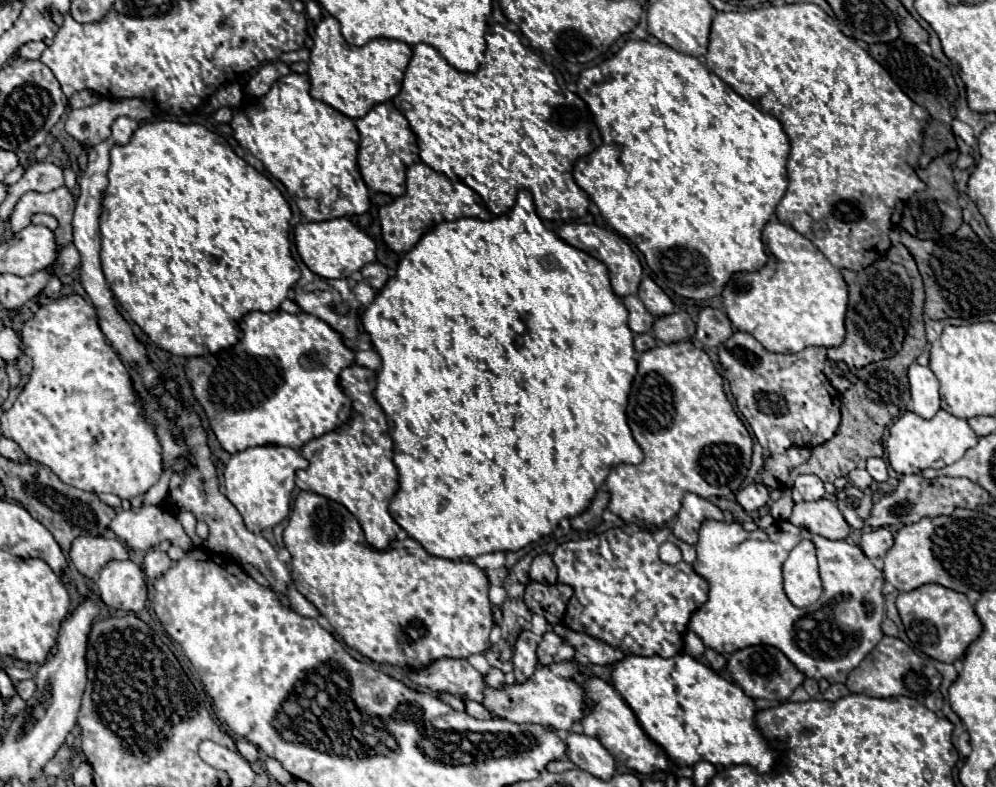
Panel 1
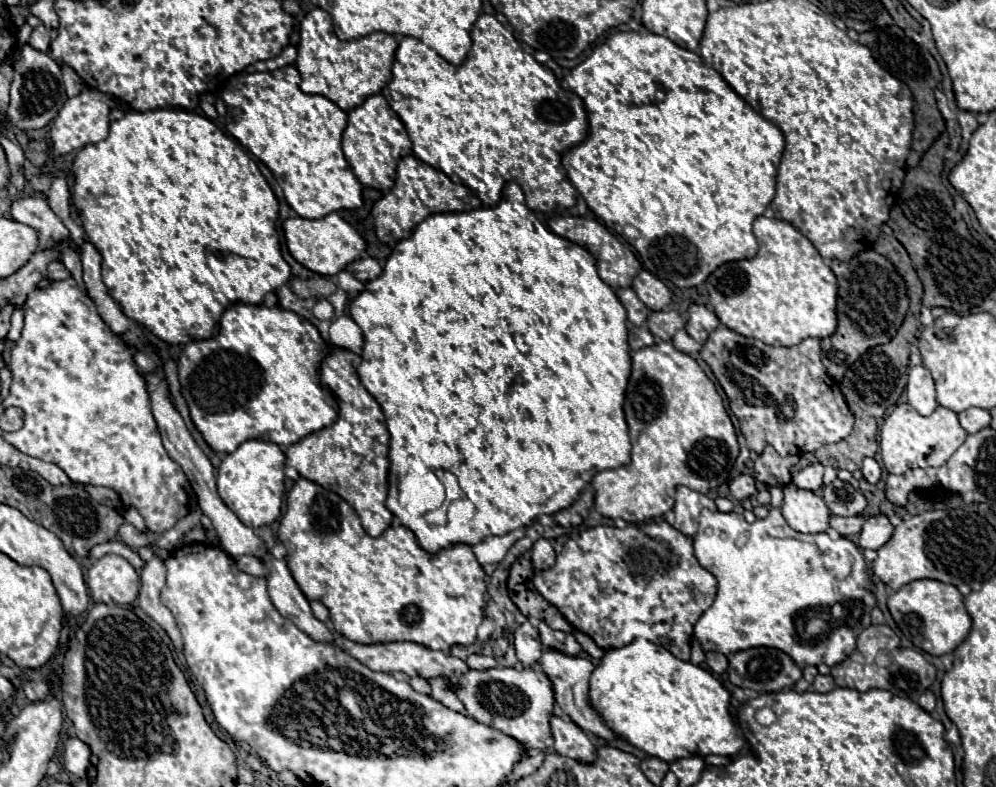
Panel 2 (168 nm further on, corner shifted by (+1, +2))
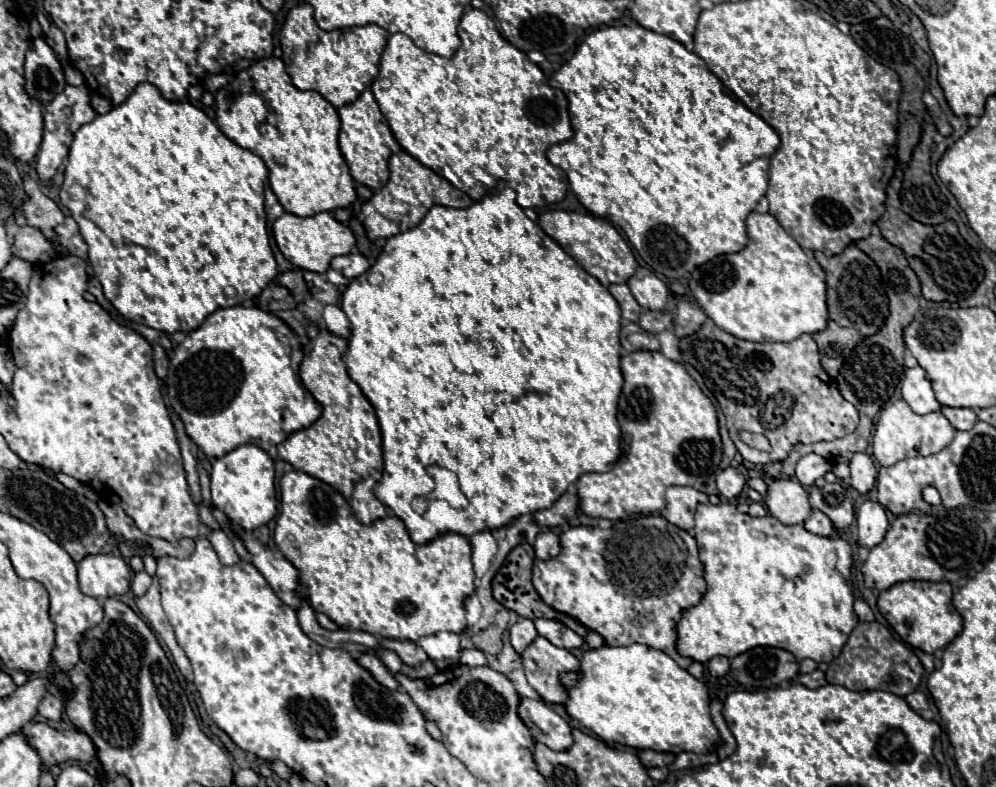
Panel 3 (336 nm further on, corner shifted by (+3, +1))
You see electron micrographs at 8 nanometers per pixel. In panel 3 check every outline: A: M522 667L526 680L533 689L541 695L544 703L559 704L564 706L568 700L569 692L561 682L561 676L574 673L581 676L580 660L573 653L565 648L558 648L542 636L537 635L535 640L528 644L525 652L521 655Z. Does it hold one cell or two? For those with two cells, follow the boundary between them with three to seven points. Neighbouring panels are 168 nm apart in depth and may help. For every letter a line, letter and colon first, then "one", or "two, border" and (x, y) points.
A: one

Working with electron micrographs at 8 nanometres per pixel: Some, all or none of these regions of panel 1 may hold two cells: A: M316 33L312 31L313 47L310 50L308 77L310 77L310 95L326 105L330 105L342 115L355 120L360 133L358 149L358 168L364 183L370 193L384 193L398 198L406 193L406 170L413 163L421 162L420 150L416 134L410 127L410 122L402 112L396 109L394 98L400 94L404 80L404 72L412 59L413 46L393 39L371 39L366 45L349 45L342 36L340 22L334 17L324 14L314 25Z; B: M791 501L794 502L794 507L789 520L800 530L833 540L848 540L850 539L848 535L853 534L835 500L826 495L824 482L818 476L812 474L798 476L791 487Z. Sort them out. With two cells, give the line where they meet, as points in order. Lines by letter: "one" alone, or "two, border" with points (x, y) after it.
A: two, border (392, 100), (376, 104), (367, 113), (355, 120)
B: two, border (826, 495), (815, 500), (800, 501), (794, 504)

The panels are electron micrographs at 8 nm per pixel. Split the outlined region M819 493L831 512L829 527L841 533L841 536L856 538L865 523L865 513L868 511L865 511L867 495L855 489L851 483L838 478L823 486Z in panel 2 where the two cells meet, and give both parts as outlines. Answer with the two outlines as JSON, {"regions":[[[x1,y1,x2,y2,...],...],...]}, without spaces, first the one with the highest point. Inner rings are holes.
{"regions":[[[835,479,835,481,823,486,820,490,820,495,825,501,825,505,829,512,833,515,842,517,854,517,865,515,868,510,867,495,859,489,855,489,851,483]],[[831,514,829,517,829,527,835,529,837,533,841,533,841,536,853,539,860,533,861,528,863,528,863,523,865,523,865,519,866,515,842,517]]]}

